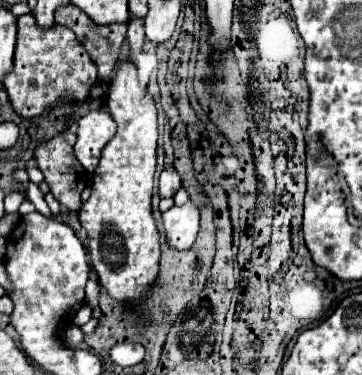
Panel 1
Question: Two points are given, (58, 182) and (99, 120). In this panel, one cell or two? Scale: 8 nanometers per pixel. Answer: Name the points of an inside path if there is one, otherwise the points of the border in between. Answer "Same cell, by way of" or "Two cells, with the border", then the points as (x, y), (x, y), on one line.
Two cells, with the border (74, 128), (77, 134), (77, 142), (74, 146), (75, 157), (77, 158), (77, 161), (81, 163), (81, 165), (88, 171), (88, 174), (91, 175)

